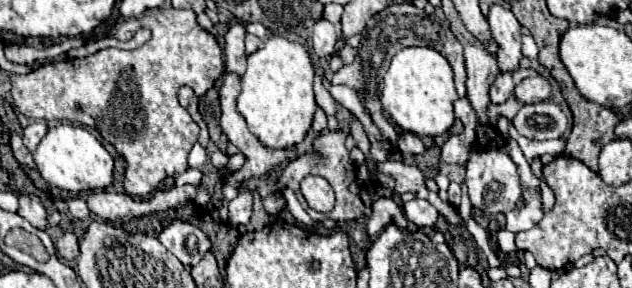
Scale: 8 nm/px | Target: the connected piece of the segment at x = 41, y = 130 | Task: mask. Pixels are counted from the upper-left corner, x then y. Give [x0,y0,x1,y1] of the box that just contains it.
[22,121,48,151]

